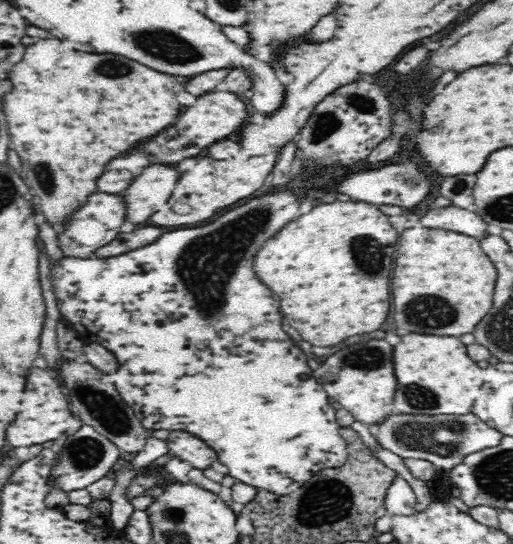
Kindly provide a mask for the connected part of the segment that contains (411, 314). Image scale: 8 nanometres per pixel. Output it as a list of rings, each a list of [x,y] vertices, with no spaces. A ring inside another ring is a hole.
[[[404,229],[392,277],[396,325],[406,331],[432,335],[458,337],[472,333],[492,307],[496,276],[496,268],[480,249],[478,239],[444,229]]]

